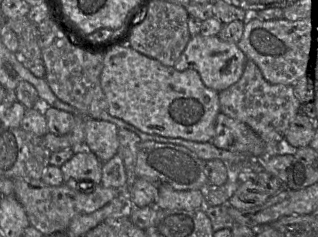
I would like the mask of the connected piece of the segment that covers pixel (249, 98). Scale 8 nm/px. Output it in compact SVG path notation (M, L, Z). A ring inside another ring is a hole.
M246 60L243 73L237 82L227 89L218 92L218 99L221 113L246 124L264 141L266 145L266 157L275 154L289 154L288 149L295 149L284 138L284 132L292 118L298 112L299 98L296 97L290 85L271 84L267 82L258 66L252 60Z

